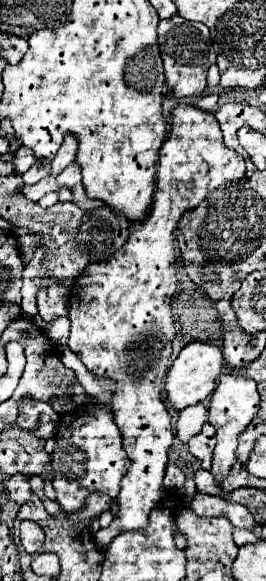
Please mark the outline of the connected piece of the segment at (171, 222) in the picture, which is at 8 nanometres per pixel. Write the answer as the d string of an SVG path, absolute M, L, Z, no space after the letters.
M178 105L172 111L172 129L168 139L160 149L158 173L156 173L156 195L154 205L146 221L140 223L136 231L130 233L126 245L116 251L108 261L90 263L80 277L70 287L70 343L68 347L78 355L78 359L96 375L104 375L114 379L116 395L112 401L112 411L116 423L124 437L124 451L130 457L132 465L122 479L122 489L116 497L118 513L110 527L100 529L94 539L98 545L106 547L116 535L128 531L142 531L148 525L150 511L164 497L164 471L168 463L168 449L172 445L172 427L170 413L162 399L162 381L170 369L172 355L172 339L176 335L170 301L176 291L176 267L174 267L174 229L184 211L194 209L202 199L208 197L210 191L218 189L224 183L238 181L244 177L246 165L244 157L226 149L222 143L222 131L214 117L214 113L206 113L192 105Z

